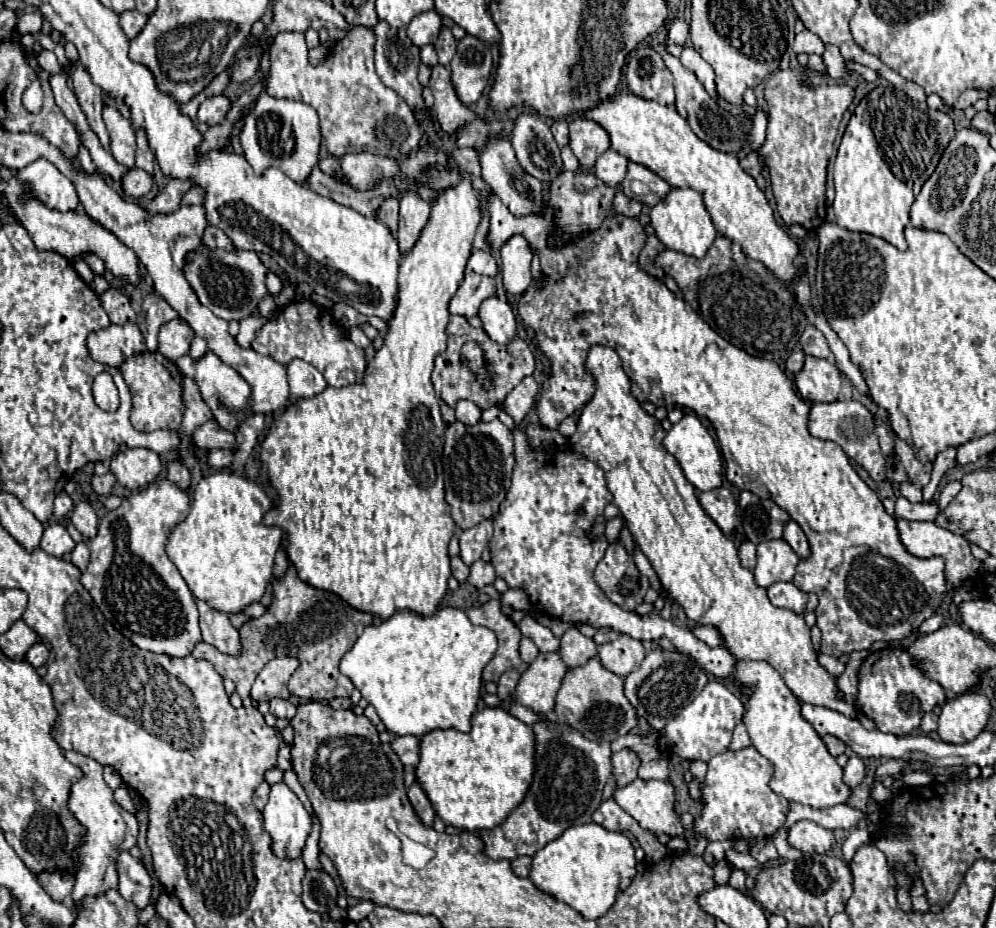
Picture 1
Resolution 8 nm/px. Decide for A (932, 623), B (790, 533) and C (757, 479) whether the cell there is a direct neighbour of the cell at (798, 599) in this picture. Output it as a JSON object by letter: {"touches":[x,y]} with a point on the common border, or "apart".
{"A":"apart","B":"apart","C":{"touches":[803,591]}}

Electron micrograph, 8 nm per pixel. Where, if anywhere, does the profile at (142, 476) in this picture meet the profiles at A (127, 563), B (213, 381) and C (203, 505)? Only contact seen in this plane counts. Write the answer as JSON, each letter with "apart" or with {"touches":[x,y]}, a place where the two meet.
{"A":{"touches":[144,487]},"B":"apart","C":"apart"}

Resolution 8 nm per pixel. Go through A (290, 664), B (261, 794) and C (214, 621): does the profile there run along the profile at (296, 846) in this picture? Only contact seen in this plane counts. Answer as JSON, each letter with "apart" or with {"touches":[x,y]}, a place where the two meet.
{"A":"apart","B":{"touches":[267,800]},"C":"apart"}

